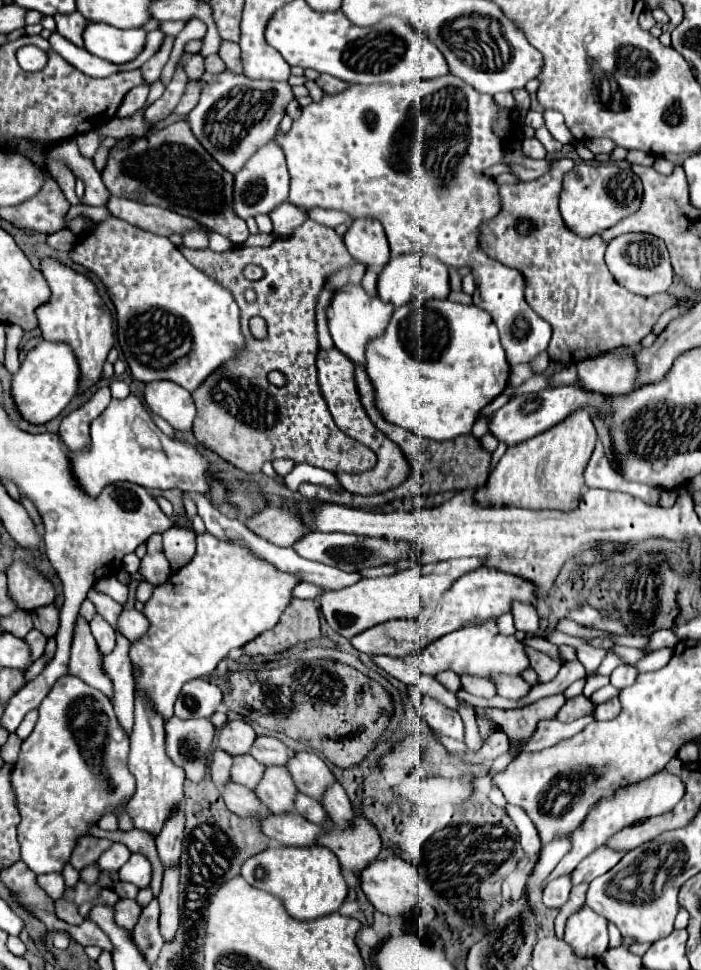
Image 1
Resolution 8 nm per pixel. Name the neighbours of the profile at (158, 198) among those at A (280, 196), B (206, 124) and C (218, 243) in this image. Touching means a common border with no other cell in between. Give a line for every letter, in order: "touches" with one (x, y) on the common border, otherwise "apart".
A: touches (233, 201)
B: touches (206, 149)
C: touches (224, 236)

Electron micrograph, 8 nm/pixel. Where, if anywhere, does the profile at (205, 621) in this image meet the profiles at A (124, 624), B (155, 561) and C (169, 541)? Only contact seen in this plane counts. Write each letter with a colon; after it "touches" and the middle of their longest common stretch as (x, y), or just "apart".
A: touches (147, 628)
B: touches (165, 580)
C: touches (194, 553)

